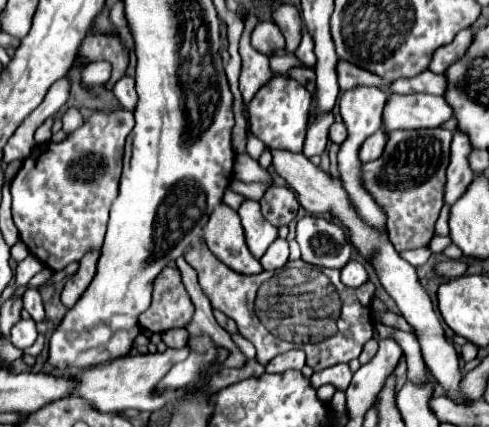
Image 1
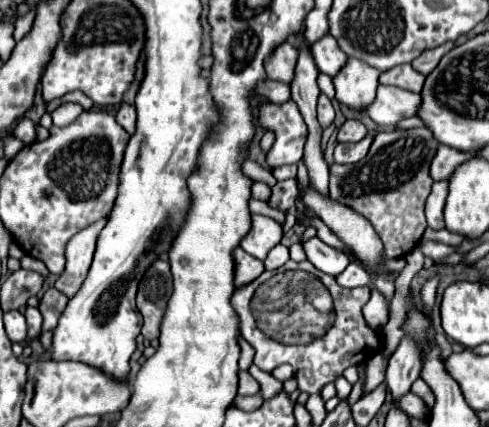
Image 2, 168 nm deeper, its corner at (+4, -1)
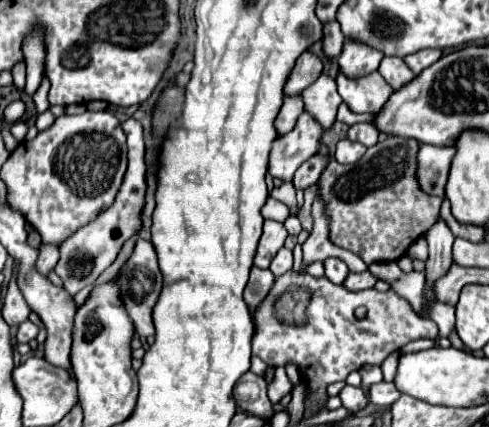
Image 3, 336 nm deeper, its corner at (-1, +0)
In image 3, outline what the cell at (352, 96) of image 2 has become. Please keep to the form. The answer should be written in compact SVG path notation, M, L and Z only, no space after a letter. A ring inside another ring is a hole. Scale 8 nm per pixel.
M345 41L337 63L347 77L361 77L377 69L385 55L377 49L369 49L369 45L361 45L361 41Z

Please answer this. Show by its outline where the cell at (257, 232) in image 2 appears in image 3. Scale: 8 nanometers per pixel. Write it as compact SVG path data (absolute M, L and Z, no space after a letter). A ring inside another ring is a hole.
M265 221L263 225L263 235L257 247L257 255L255 255L255 267L259 269L267 269L271 259L275 257L275 253L283 247L287 237L287 231L283 227L283 223L277 221Z

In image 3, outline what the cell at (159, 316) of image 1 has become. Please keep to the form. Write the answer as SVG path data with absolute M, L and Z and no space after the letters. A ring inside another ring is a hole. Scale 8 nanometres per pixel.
M139 239L131 257L123 263L123 267L119 269L117 273L117 279L115 279L115 285L119 287L119 293L121 293L121 301L125 305L125 311L129 313L131 321L133 321L133 327L135 327L135 333L143 339L151 339L155 329L153 329L153 319L151 319L151 311L153 311L153 305L161 293L161 271L159 271L159 265L157 265L157 257L155 257L155 251L153 251L153 245L145 239Z

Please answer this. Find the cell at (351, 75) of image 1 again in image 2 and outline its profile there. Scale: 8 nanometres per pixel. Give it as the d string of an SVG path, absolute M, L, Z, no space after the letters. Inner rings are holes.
M326 34L322 40L312 44L310 50L312 50L318 70L332 78L338 74L338 70L344 66L344 62L348 62L348 56L336 46L336 40L330 34Z

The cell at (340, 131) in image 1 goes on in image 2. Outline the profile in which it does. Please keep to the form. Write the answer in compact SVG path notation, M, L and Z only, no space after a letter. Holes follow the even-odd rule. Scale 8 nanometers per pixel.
M346 120L338 130L338 142L358 142L366 136L366 126L358 120Z

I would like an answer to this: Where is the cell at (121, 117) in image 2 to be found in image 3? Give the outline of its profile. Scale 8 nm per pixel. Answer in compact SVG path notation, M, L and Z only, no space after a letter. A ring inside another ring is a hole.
M127 119L123 125L123 131L127 135L127 147L129 147L129 165L127 165L127 173L123 179L123 185L113 201L113 205L109 209L105 209L103 213L99 213L91 223L83 225L81 229L77 229L77 233L73 233L73 237L69 237L67 241L61 243L59 247L59 261L55 267L55 273L61 277L63 287L75 295L77 291L81 291L85 285L91 285L117 257L119 249L123 247L123 243L137 235L143 221L141 221L141 213L145 207L145 195L147 195L147 181L145 181L145 139L143 139L143 125L135 119Z

